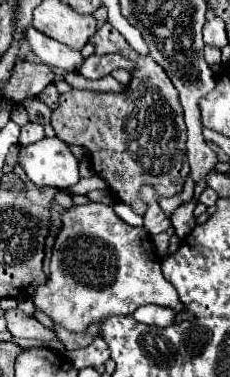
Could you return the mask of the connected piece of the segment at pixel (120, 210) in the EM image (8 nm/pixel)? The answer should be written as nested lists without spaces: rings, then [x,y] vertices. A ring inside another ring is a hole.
[[[115,203],[113,209],[115,209],[115,215],[117,215],[121,221],[125,221],[127,225],[133,225],[133,227],[141,227],[141,225],[143,225],[143,219],[137,217],[137,215],[131,211],[131,207],[127,207],[127,205],[123,205],[123,203]]]

